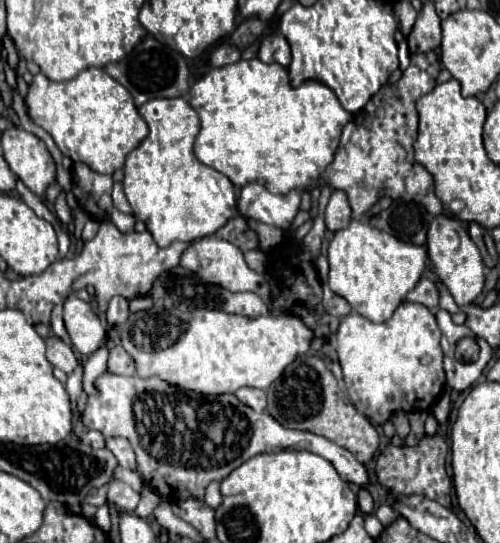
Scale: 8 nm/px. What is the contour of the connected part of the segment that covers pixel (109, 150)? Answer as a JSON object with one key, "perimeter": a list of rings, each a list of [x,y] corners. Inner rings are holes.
{"perimeter":[[[87,68],[67,82],[53,82],[37,74],[29,86],[27,106],[29,118],[51,134],[63,156],[83,162],[101,174],[113,174],[123,168],[127,154],[149,134],[133,104],[133,96],[103,68]]]}

